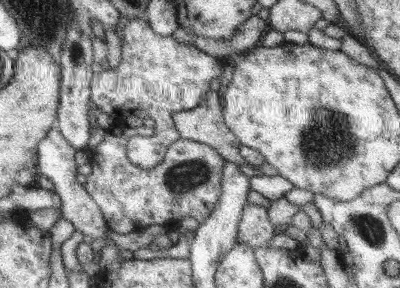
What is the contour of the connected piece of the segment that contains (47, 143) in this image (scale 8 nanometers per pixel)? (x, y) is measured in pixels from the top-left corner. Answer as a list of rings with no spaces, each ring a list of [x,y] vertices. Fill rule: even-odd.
[[[52,128],[46,133],[46,138],[38,143],[38,164],[36,170],[39,175],[47,176],[54,186],[54,192],[58,194],[61,200],[61,217],[72,222],[75,230],[84,233],[88,241],[96,239],[106,239],[108,235],[108,225],[100,210],[100,207],[94,202],[90,193],[84,188],[84,185],[76,181],[75,154],[78,150],[62,136],[57,128]]]

